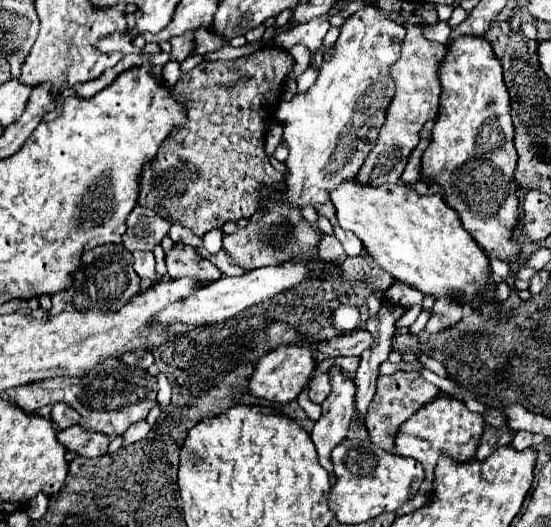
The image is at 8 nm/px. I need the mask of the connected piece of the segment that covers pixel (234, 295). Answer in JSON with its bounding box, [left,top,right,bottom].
[151,264,309,326]

